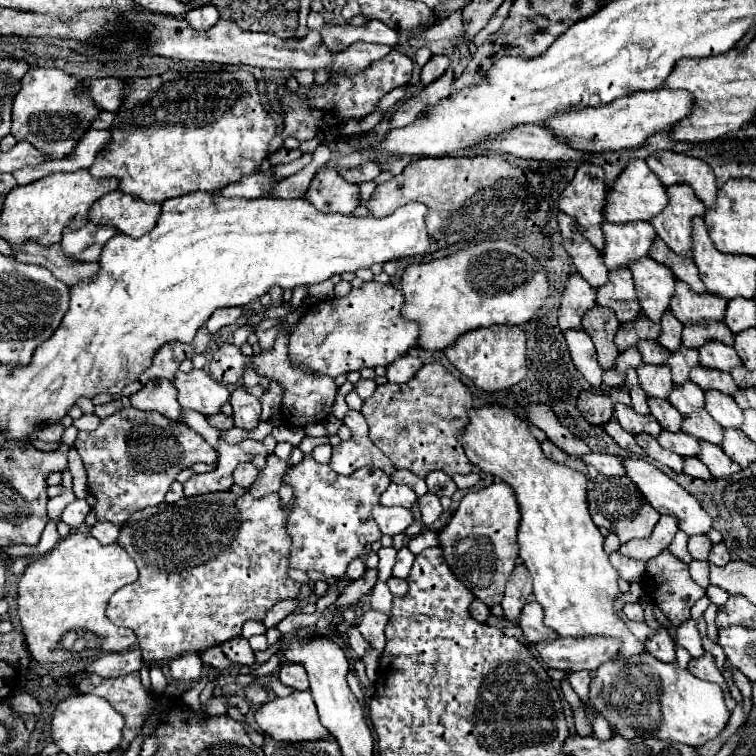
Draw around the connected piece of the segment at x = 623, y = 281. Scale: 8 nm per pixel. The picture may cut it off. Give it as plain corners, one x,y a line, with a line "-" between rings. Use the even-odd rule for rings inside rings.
627,267
621,271
609,271
609,281
605,287
597,289
597,303
613,309
621,323
631,323
635,317
639,317
641,305

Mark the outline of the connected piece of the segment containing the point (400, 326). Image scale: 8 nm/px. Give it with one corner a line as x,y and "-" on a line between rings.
377,281
363,283
359,289
351,289
349,295
341,299
325,299
313,305
313,309
305,311
297,325
291,331
289,339
289,361
303,369
305,373
323,373
337,377
341,373
361,371
363,367
377,367
377,365
391,365
395,359
403,357
411,347
417,345
419,327
413,321
407,321
401,317
401,305
403,305
403,293
391,285
383,285

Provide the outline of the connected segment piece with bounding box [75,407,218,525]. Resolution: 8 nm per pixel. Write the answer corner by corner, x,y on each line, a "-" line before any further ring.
125,407
117,411
115,415
101,421
99,429
85,433
79,431
75,447
83,459
85,471
87,471
87,487
91,495
97,499
93,511
97,515
97,521
111,521
113,525
123,525
131,513
159,505
165,499
165,493
169,491
169,485
175,481
175,477
195,465
195,463
215,463
218,460
218,453
213,447
193,429
189,429
185,423
165,419
163,415
155,411
139,411
135,407

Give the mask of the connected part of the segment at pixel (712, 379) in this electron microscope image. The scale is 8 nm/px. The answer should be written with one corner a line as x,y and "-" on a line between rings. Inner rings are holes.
693,367
693,371
689,373
689,379
693,383
697,383
703,391
715,389
727,395
733,395
733,391
737,389
737,383
733,383
733,377
725,371
709,371
709,367

